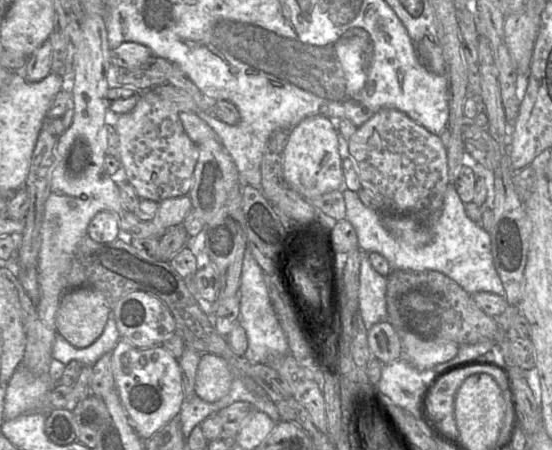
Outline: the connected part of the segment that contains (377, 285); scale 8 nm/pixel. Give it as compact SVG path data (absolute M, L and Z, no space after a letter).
M362 253L360 263L360 278L359 278L359 306L363 322L369 330L374 324L388 319L387 311L387 277L380 275L371 265L368 253Z

